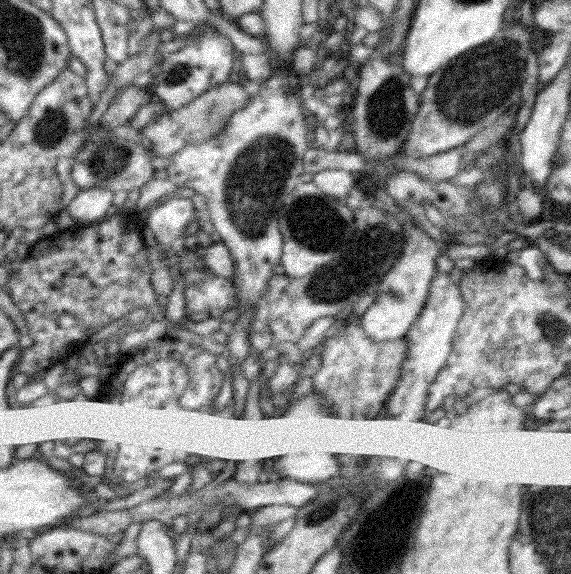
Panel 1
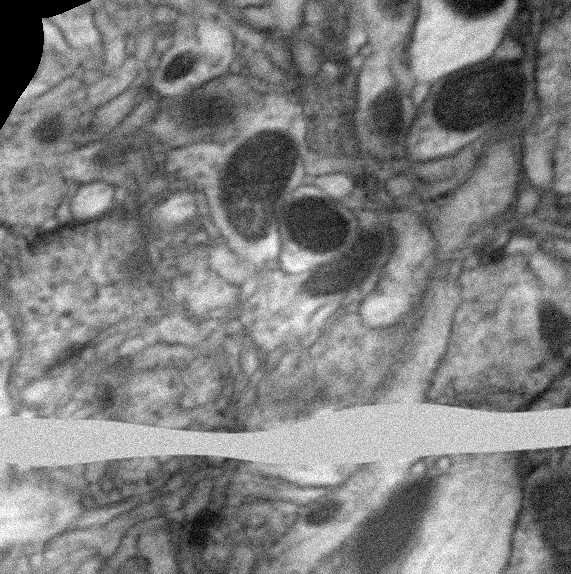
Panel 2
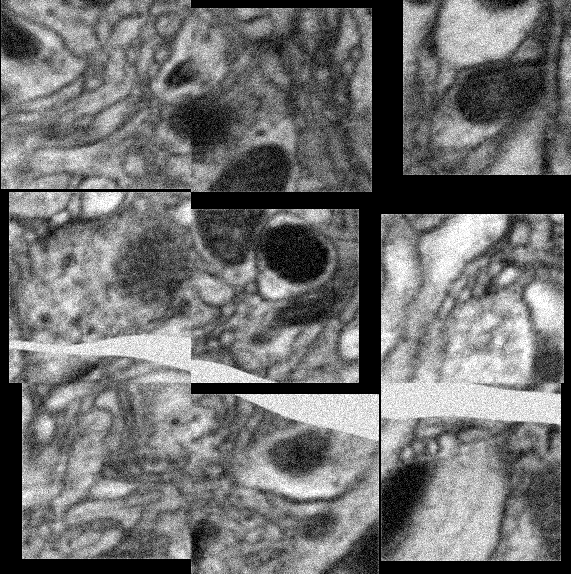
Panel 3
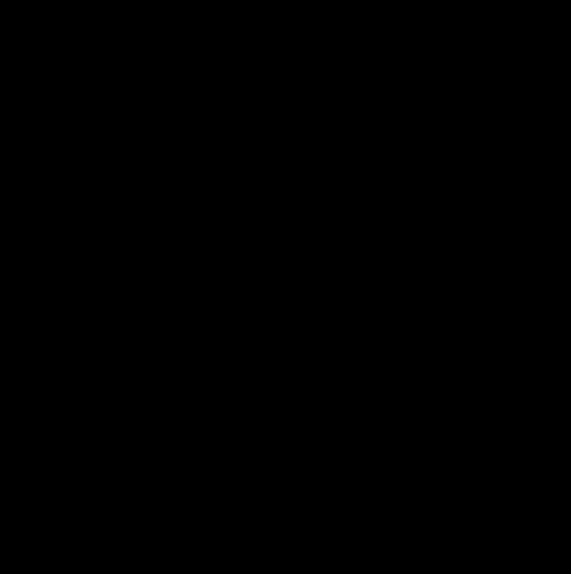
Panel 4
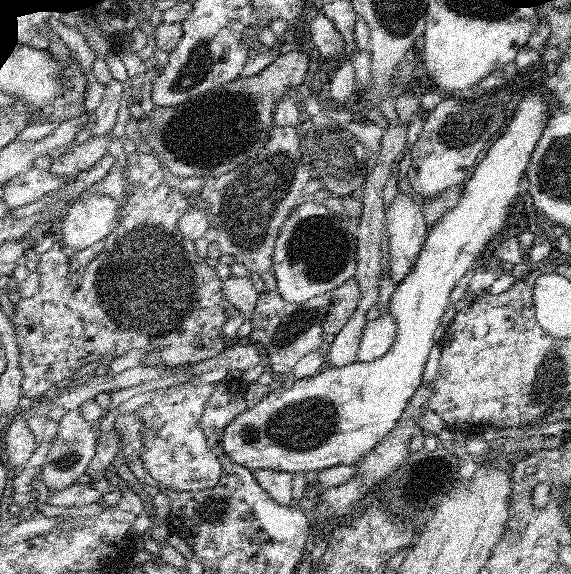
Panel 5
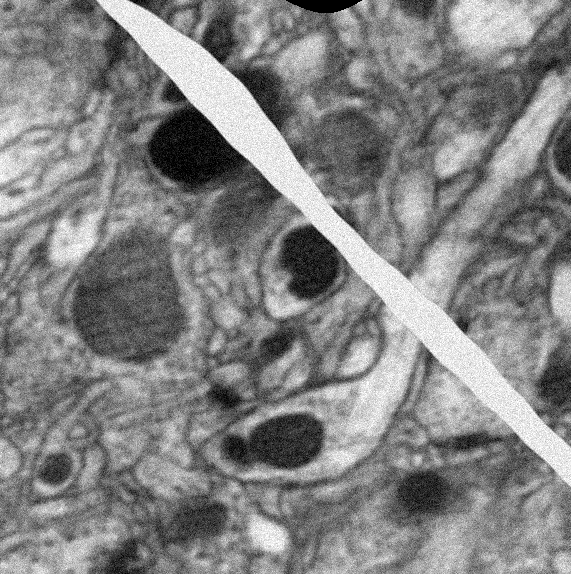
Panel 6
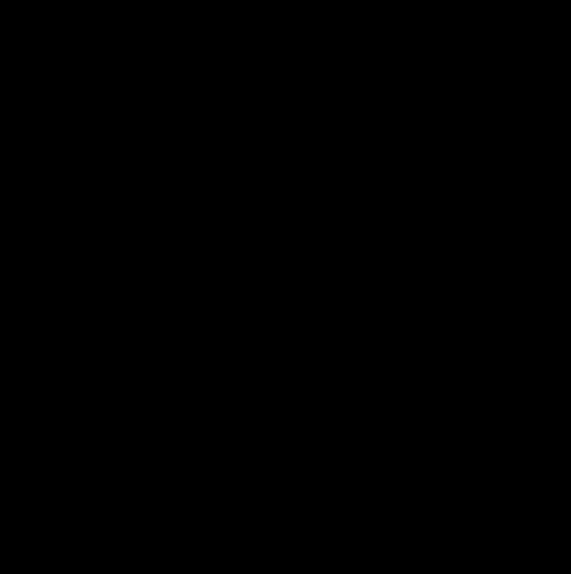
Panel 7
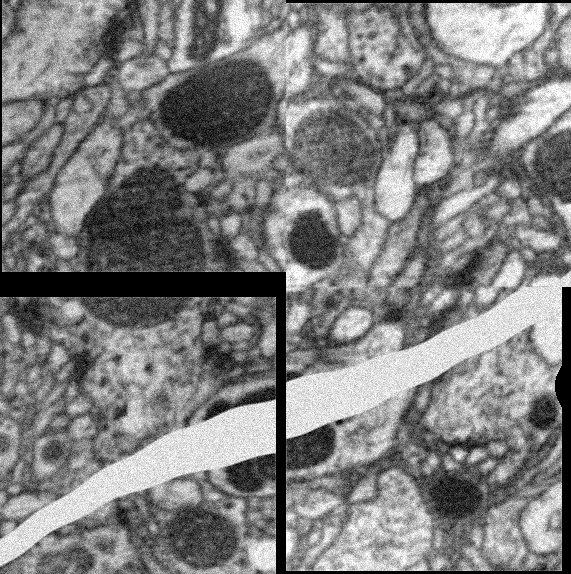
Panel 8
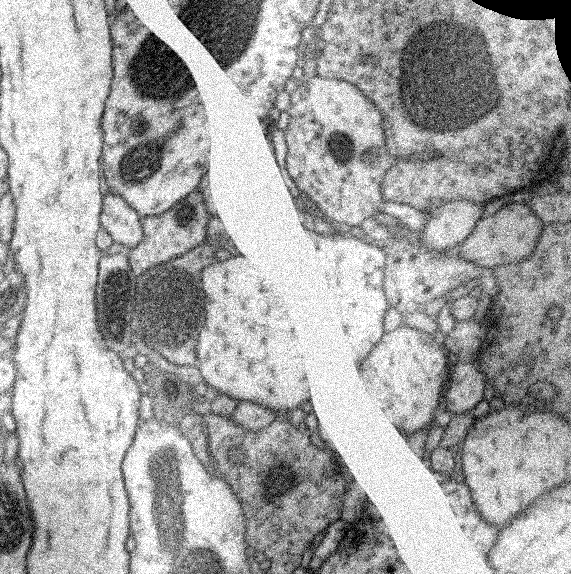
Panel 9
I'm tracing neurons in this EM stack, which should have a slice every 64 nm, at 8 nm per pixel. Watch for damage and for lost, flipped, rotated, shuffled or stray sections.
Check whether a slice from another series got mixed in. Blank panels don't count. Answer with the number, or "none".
9

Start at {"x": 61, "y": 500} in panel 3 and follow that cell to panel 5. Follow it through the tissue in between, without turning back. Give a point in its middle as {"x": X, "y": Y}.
{"x": 70, "y": 457}

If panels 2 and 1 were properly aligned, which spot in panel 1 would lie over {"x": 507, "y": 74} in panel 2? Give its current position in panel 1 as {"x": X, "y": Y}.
{"x": 509, "y": 58}

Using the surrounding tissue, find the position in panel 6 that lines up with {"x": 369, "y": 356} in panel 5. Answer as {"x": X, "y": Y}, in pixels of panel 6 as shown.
{"x": 354, "y": 372}

